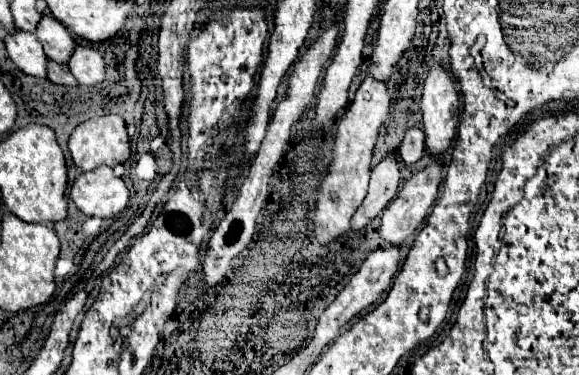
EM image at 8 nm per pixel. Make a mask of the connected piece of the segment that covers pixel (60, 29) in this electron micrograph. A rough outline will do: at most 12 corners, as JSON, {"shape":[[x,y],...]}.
{"shape":[[56,18],[36,28],[48,60],[68,64],[76,40]]}

